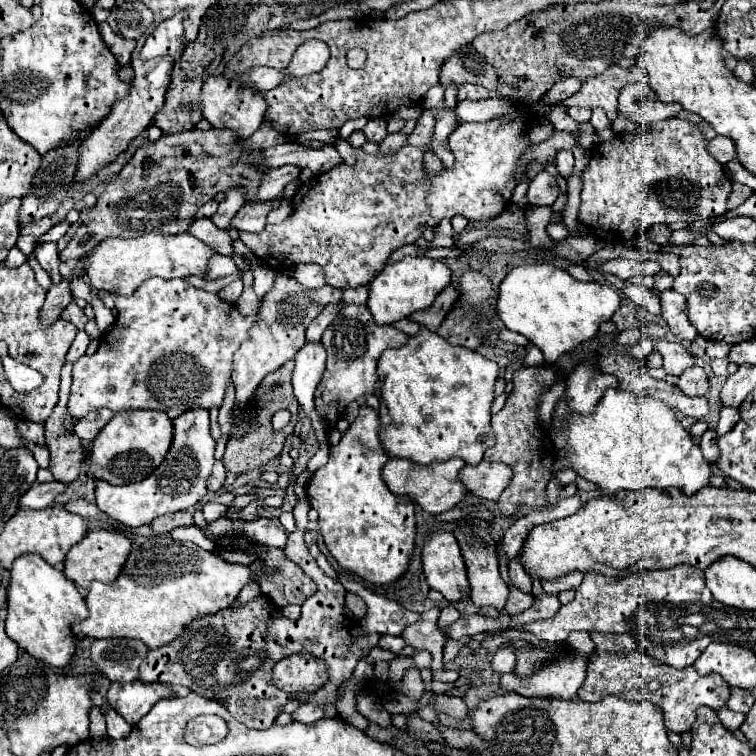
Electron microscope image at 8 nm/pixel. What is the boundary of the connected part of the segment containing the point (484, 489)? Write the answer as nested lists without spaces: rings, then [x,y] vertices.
[[[479,462],[475,466],[465,466],[461,470],[461,482],[465,482],[467,490],[485,500],[497,500],[509,480],[513,478],[513,470],[501,462]]]

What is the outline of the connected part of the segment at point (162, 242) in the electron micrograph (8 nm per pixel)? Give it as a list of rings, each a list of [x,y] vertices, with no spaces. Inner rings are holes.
[[[143,234],[137,238],[109,238],[103,240],[89,256],[85,256],[85,276],[89,278],[89,284],[97,290],[109,290],[119,294],[133,294],[139,284],[145,280],[159,276],[159,278],[185,278],[185,276],[201,276],[205,278],[207,266],[215,250],[205,244],[203,240],[197,240],[191,234],[175,234],[175,236],[163,236],[163,234]]]

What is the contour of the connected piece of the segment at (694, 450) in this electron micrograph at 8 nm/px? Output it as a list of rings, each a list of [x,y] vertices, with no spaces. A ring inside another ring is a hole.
[[[607,388],[601,400],[597,402],[595,410],[587,416],[573,414],[567,408],[567,402],[559,398],[555,406],[555,414],[565,424],[561,428],[549,430],[551,440],[557,450],[565,452],[563,462],[577,470],[577,474],[589,482],[595,482],[603,494],[615,494],[621,490],[645,490],[645,488],[681,488],[687,494],[697,492],[699,488],[707,486],[711,476],[711,464],[703,458],[699,446],[693,446],[693,438],[677,420],[677,414],[671,406],[661,402],[659,398],[646,396],[635,398],[635,394]]]

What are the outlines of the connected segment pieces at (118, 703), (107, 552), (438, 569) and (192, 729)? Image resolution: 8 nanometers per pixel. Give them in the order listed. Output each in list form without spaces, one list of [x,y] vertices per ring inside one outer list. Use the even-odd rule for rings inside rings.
[[[141,682],[131,684],[111,684],[107,692],[109,706],[121,714],[131,726],[135,726],[159,698],[173,696],[165,684],[141,686]]]
[[[99,528],[99,530],[91,530],[79,544],[75,544],[67,556],[65,556],[65,568],[63,568],[63,574],[75,582],[79,588],[87,588],[93,580],[99,580],[99,582],[113,582],[125,560],[127,560],[127,554],[131,550],[131,540],[125,538],[121,532],[115,532],[115,530],[105,530],[105,528]]]
[[[441,528],[429,532],[429,538],[421,546],[421,558],[423,572],[431,588],[439,590],[449,602],[467,598],[469,582],[465,562],[451,532]]]
[[[200,715],[187,722],[185,740],[193,746],[217,744],[227,736],[227,722],[216,715]]]

